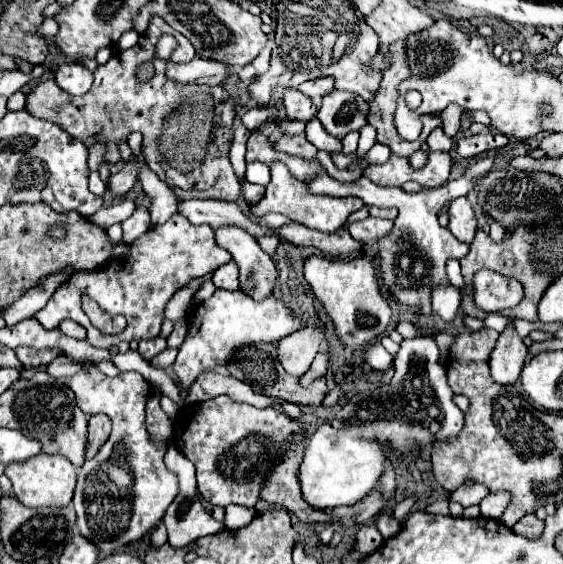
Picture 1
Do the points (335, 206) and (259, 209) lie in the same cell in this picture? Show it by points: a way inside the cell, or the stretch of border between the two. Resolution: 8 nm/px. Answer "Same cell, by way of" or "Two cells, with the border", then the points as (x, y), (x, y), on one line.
Same cell, by way of (297, 202)

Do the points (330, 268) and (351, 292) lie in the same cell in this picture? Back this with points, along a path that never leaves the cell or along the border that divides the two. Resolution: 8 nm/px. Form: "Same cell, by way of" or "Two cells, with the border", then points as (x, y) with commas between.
Same cell, by way of (337, 286)

